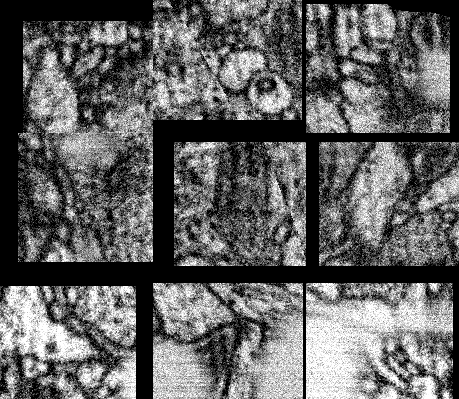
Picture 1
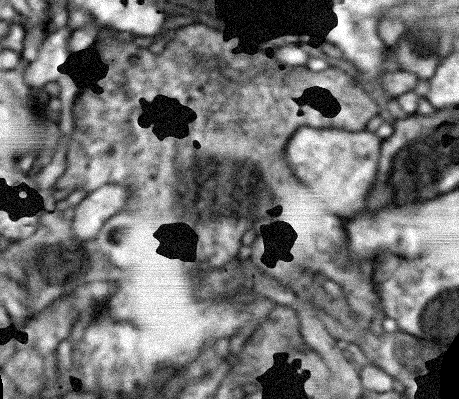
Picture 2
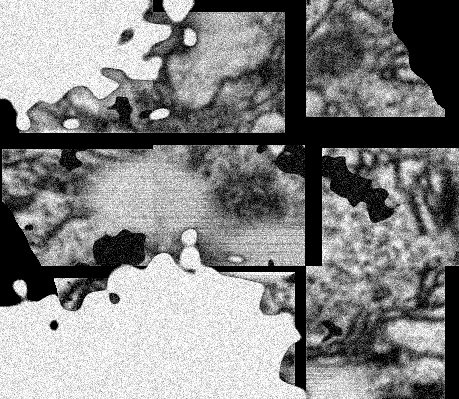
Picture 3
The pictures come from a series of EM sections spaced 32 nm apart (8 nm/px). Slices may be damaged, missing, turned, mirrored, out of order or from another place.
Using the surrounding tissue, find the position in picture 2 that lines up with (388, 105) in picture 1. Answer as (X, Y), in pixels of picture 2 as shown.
(108, 375)

